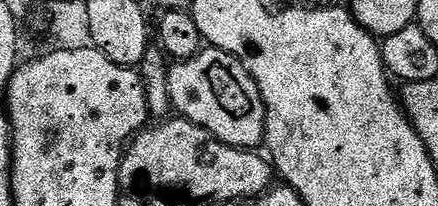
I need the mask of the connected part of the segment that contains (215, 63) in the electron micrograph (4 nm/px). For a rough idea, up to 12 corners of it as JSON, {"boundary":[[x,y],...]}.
{"boundary":[[223,49],[171,64],[173,112],[257,150],[266,108]]}

